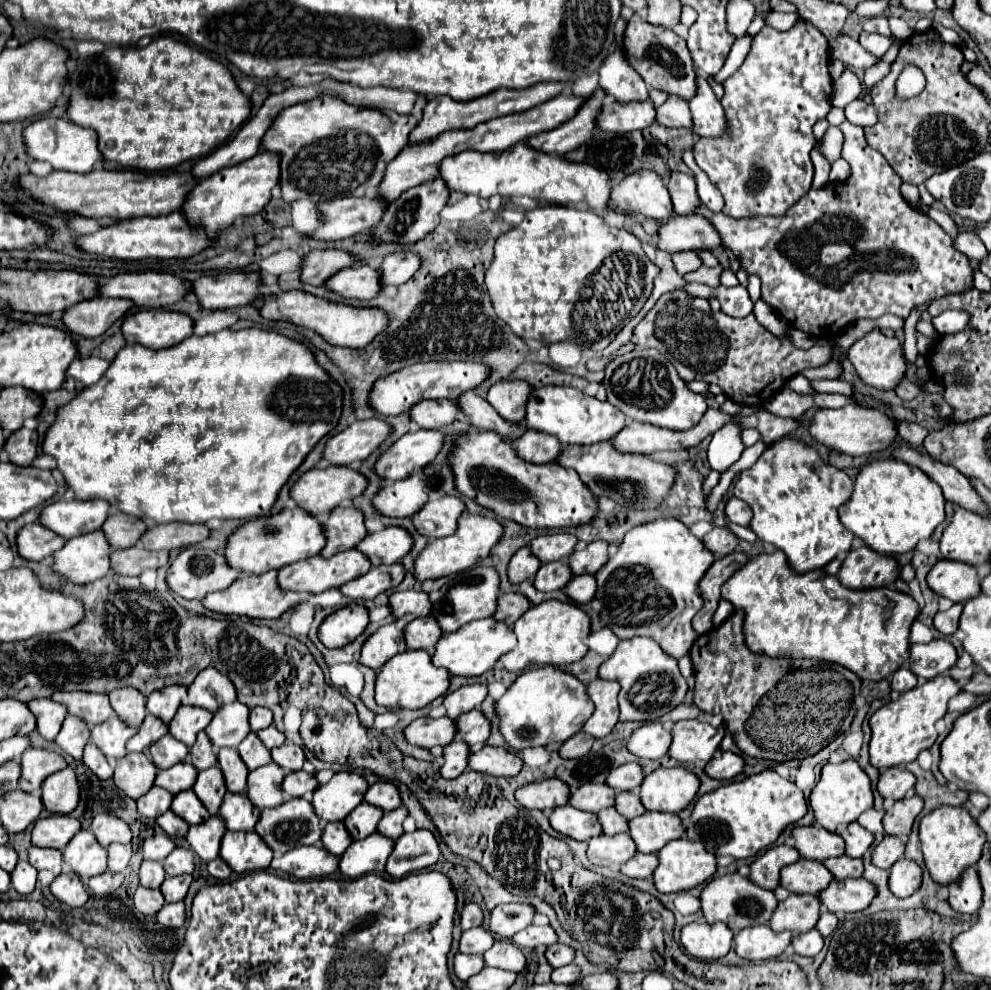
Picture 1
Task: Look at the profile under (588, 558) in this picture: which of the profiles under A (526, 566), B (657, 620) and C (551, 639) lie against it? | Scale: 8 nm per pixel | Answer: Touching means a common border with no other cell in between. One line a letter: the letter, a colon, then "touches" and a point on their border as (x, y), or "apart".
A: apart
B: touches (603, 565)
C: apart

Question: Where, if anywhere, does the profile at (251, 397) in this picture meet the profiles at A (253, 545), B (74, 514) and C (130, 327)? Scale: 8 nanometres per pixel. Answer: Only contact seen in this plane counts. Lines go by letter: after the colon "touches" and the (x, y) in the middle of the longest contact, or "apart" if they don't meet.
A: touches (258, 516)
B: touches (95, 499)
C: touches (160, 348)

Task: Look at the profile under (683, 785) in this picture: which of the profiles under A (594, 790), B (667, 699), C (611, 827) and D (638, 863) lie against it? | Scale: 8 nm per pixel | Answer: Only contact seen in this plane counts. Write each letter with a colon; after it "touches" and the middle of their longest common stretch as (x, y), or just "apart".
A: apart
B: apart
C: apart
D: apart

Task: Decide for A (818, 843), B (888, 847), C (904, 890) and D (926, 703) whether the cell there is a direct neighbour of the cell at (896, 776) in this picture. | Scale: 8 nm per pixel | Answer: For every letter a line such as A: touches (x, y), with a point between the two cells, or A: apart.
A: apart
B: apart
C: apart
D: touches (896, 765)

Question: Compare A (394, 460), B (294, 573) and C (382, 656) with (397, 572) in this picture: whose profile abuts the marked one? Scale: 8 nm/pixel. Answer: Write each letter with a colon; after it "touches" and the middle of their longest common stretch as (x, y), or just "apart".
A: apart
B: touches (356, 577)
C: apart

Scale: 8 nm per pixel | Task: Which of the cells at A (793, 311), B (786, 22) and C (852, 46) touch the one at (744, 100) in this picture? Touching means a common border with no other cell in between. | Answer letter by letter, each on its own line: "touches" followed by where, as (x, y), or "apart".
A: touches (765, 215)
B: touches (786, 29)
C: touches (828, 50)

